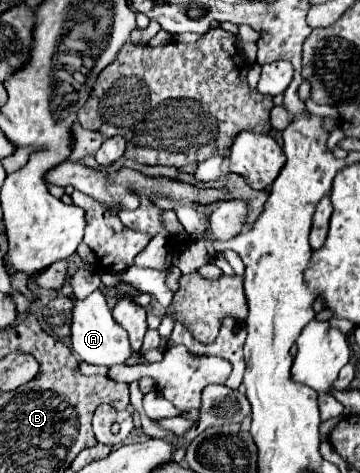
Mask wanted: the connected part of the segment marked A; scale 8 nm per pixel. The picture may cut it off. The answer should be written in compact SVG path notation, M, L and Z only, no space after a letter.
M94 290L84 300L78 300L76 296L70 296L72 300L72 324L70 324L70 338L72 338L72 350L88 364L98 366L114 366L126 362L134 350L130 348L128 334L118 326L118 322L112 318L112 312L106 304L106 298L100 290Z

